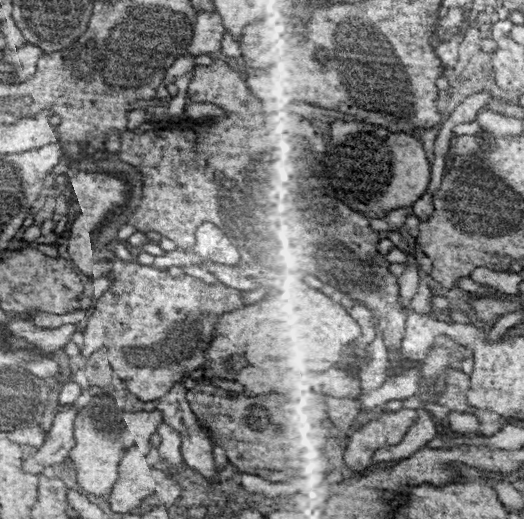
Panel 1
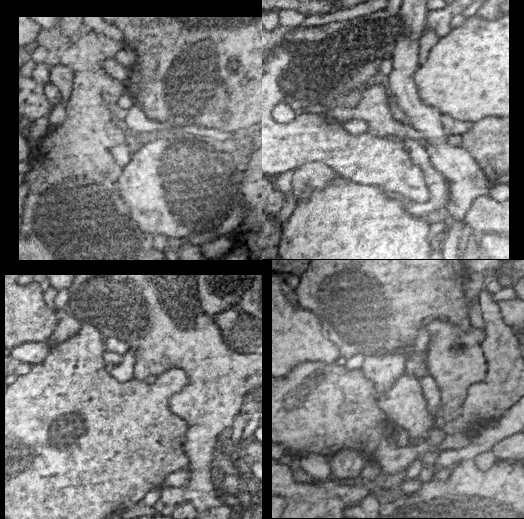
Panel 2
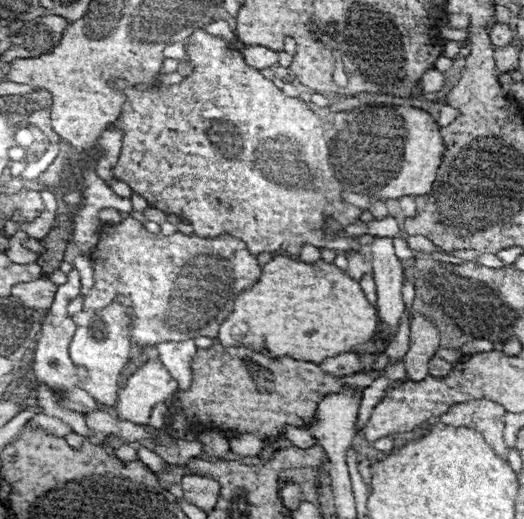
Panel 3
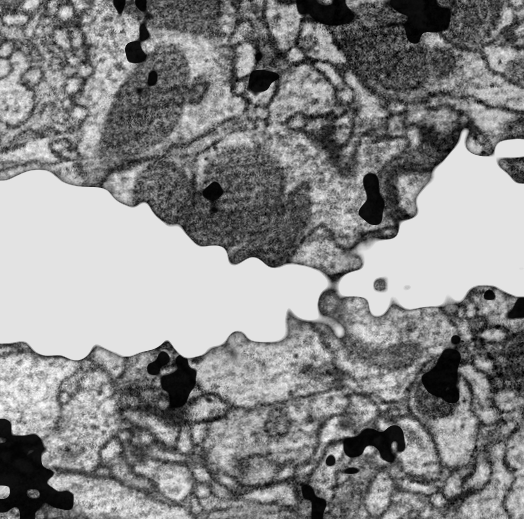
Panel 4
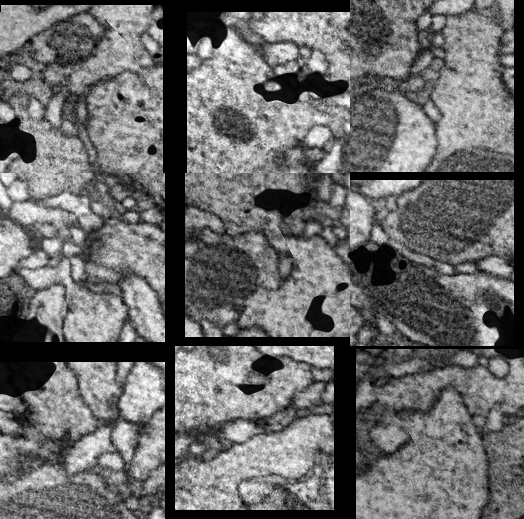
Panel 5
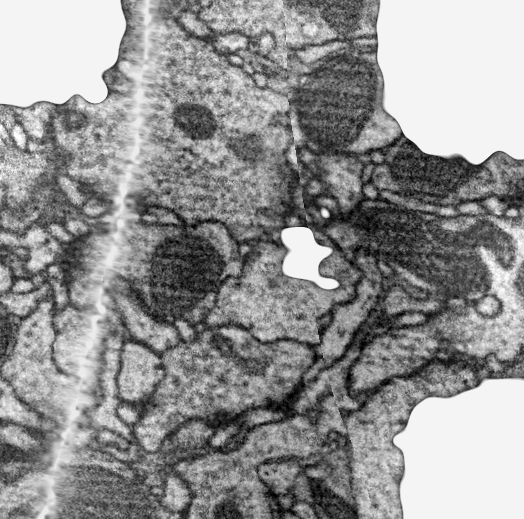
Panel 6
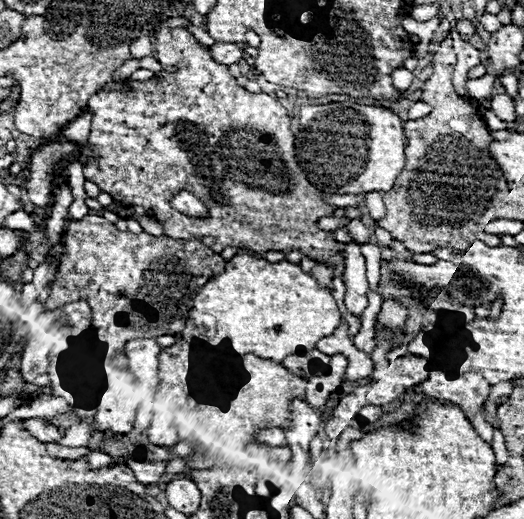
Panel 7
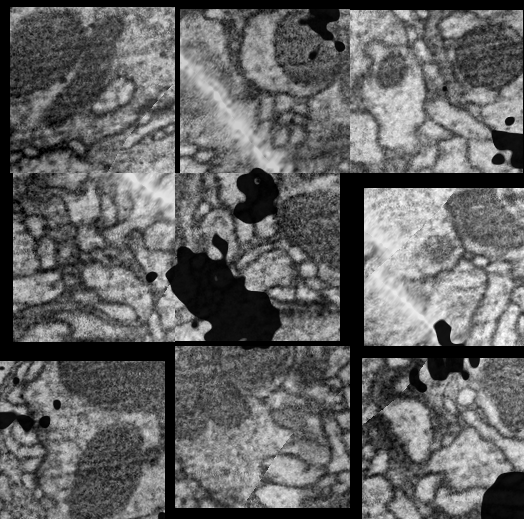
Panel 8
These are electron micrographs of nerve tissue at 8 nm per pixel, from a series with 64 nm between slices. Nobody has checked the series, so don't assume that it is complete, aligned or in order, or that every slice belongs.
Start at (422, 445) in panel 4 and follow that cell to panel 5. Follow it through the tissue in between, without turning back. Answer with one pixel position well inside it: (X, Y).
(144, 393)

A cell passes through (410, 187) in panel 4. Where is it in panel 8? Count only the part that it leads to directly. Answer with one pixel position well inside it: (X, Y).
(409, 424)

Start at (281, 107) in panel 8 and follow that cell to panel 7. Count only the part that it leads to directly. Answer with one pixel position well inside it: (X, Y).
(335, 200)

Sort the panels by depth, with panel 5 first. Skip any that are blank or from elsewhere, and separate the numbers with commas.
5, 6, 2, 3, 7, 8, 1, 4

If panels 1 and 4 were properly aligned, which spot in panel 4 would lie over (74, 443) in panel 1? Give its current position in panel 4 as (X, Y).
(471, 408)

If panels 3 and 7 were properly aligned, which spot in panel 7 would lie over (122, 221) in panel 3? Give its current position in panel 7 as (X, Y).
(87, 217)

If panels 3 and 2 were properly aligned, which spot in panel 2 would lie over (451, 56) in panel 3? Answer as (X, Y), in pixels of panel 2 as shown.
(114, 96)

